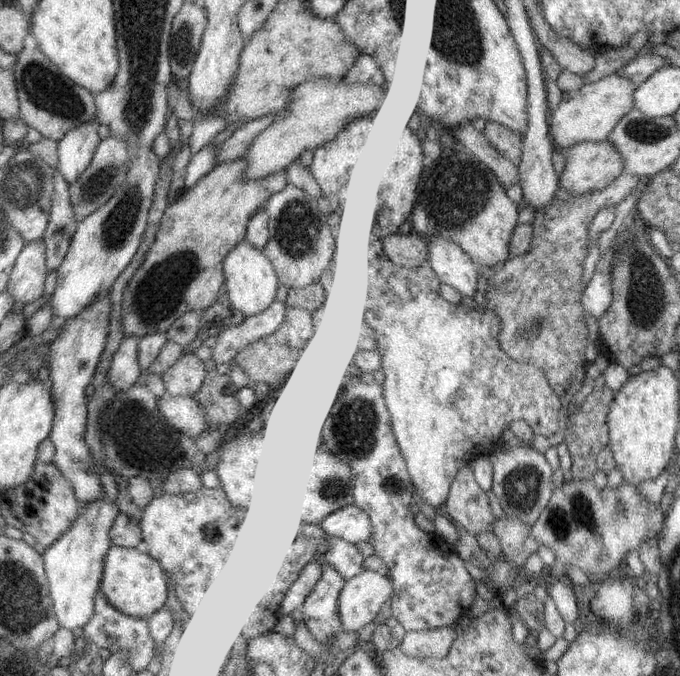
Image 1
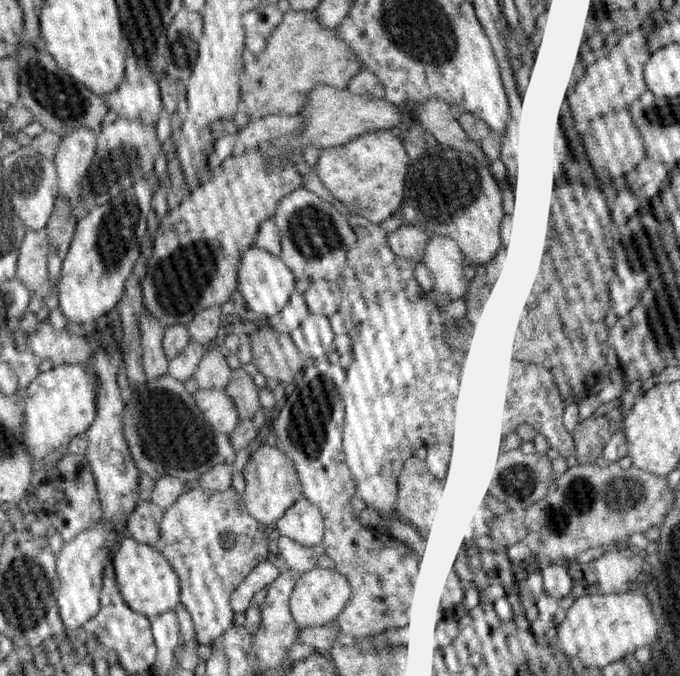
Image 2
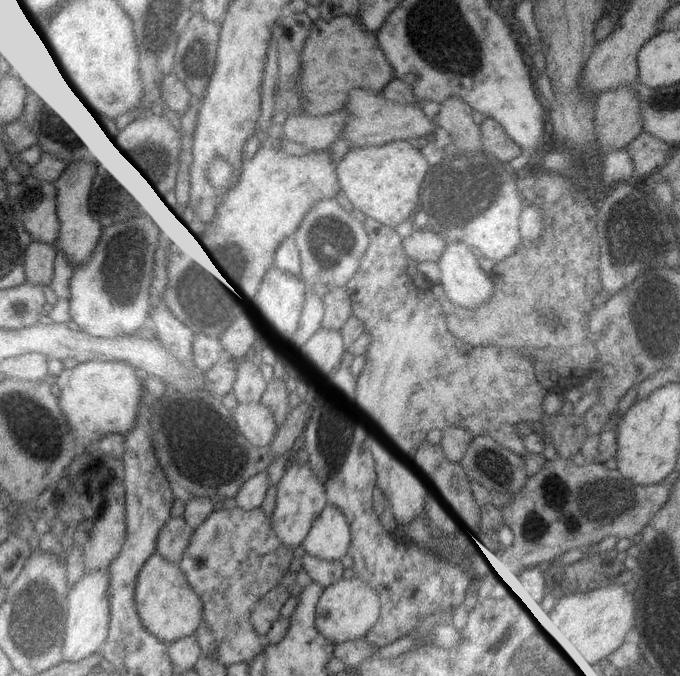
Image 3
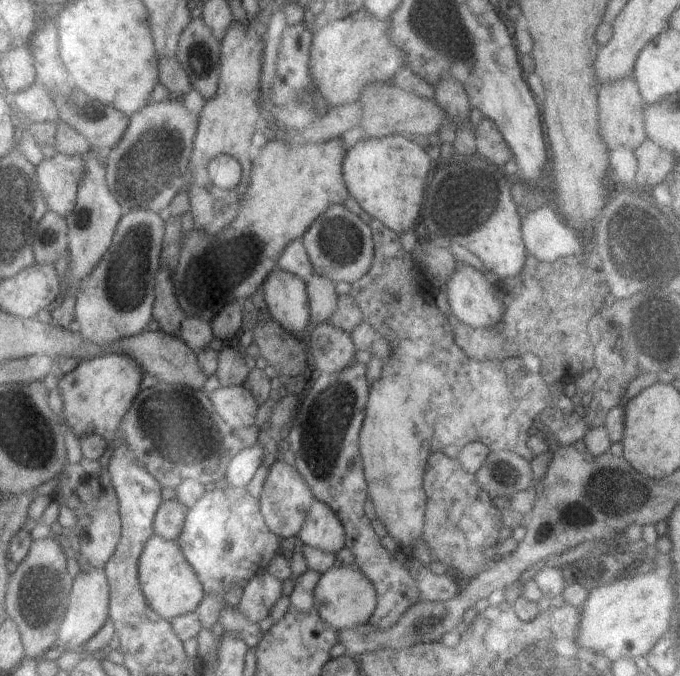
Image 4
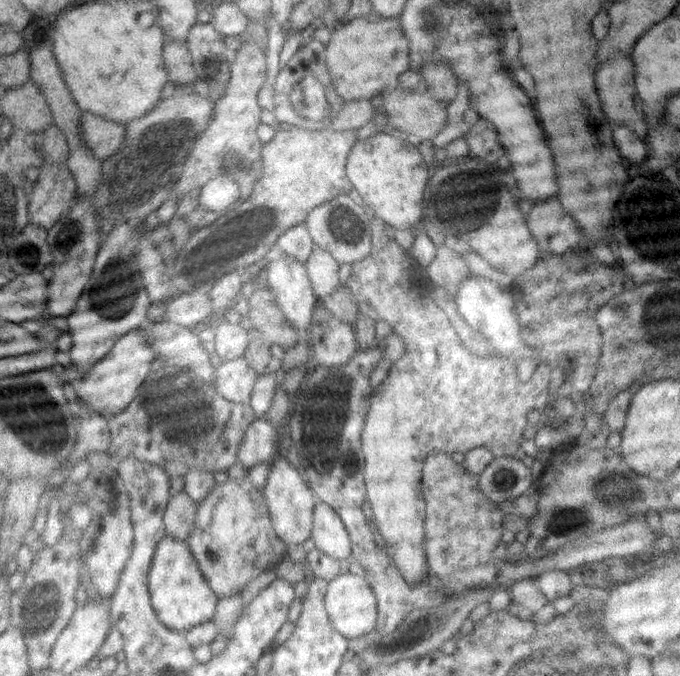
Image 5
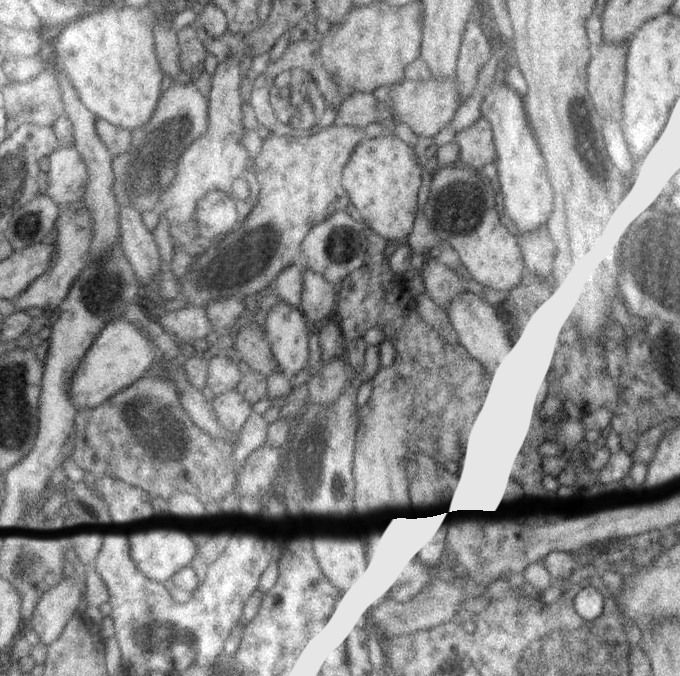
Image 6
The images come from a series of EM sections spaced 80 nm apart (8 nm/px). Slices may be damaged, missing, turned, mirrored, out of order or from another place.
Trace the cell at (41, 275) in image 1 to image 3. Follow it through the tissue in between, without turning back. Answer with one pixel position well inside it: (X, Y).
(41, 258)

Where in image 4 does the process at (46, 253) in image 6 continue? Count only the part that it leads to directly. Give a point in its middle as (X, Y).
(36, 289)

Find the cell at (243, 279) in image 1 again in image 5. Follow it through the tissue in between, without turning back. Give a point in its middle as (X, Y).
(289, 281)

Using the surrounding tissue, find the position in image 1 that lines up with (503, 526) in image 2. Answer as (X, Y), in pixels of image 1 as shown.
(514, 532)

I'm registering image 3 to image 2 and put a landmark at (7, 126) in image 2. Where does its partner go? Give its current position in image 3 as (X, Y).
(3, 154)

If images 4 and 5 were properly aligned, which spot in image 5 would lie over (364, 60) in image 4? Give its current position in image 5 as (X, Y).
(363, 65)

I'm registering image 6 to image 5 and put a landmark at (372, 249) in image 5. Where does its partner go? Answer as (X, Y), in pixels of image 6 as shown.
(363, 264)

